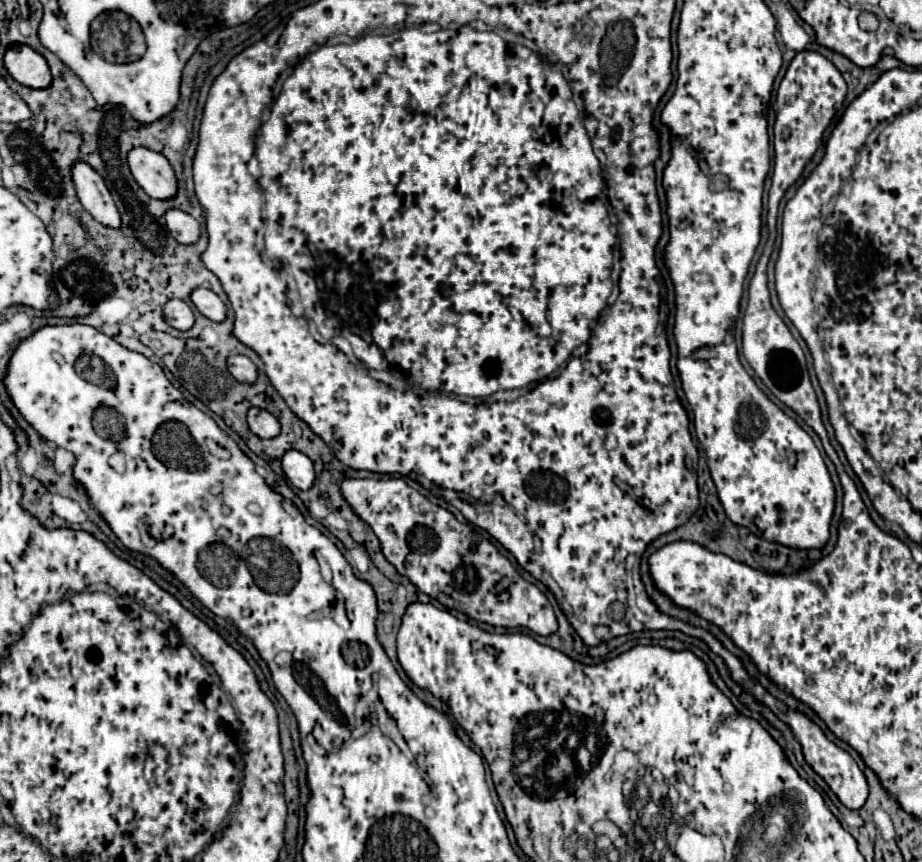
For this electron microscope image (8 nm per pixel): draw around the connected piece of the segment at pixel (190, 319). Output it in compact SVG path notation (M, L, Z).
M169 299L163 307L163 317L171 327L175 327L179 331L187 331L195 323L191 307L181 299Z

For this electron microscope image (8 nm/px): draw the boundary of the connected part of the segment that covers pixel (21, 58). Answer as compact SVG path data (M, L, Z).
M11 45L5 51L5 69L15 81L33 89L51 85L51 71L47 61L27 45Z

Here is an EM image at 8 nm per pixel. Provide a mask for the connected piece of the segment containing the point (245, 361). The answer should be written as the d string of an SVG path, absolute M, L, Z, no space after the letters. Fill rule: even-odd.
M231 355L227 359L227 369L239 383L253 383L257 379L257 367L245 355Z

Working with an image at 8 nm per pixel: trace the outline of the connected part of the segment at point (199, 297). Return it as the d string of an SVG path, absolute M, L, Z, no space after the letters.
M205 287L193 289L191 301L207 319L211 319L211 321L223 321L225 319L225 305L211 289L205 289Z

